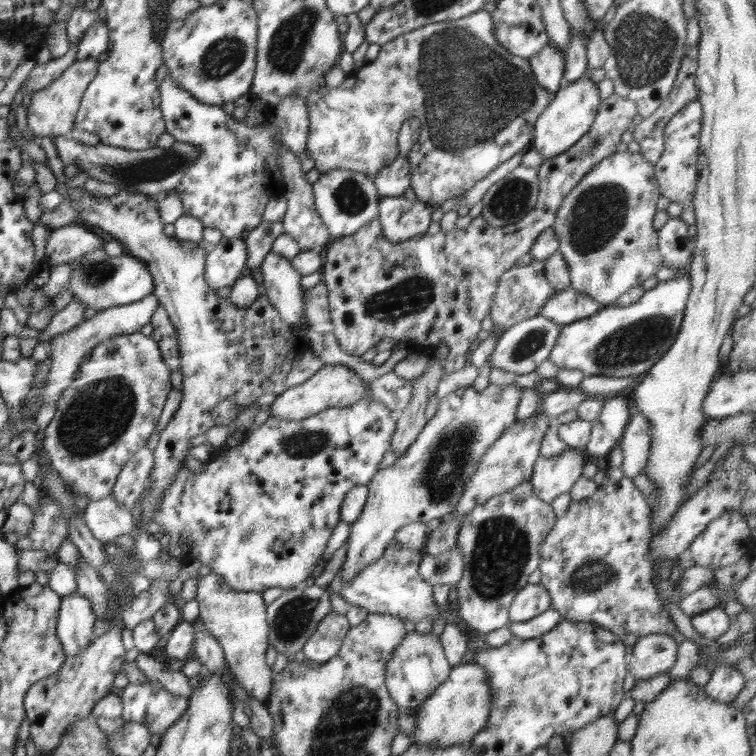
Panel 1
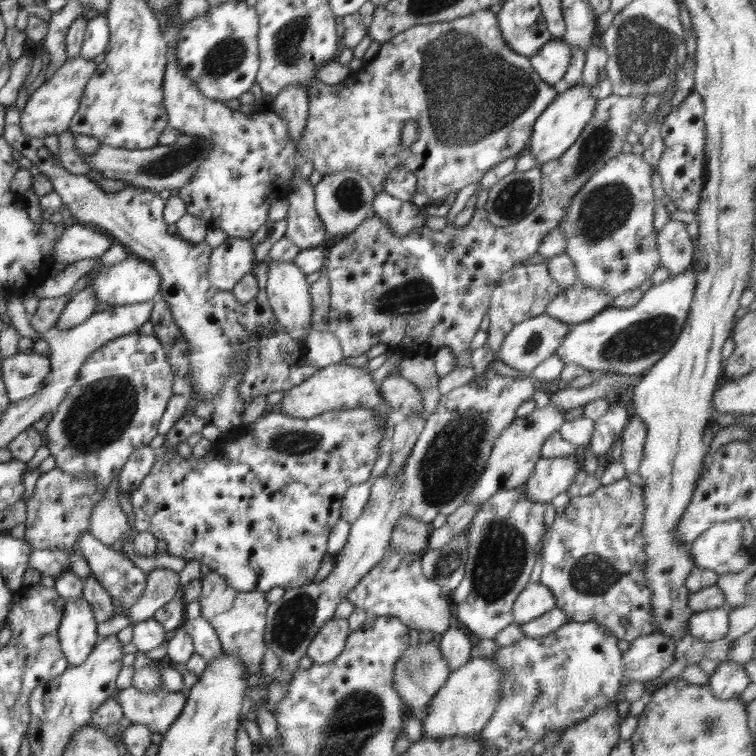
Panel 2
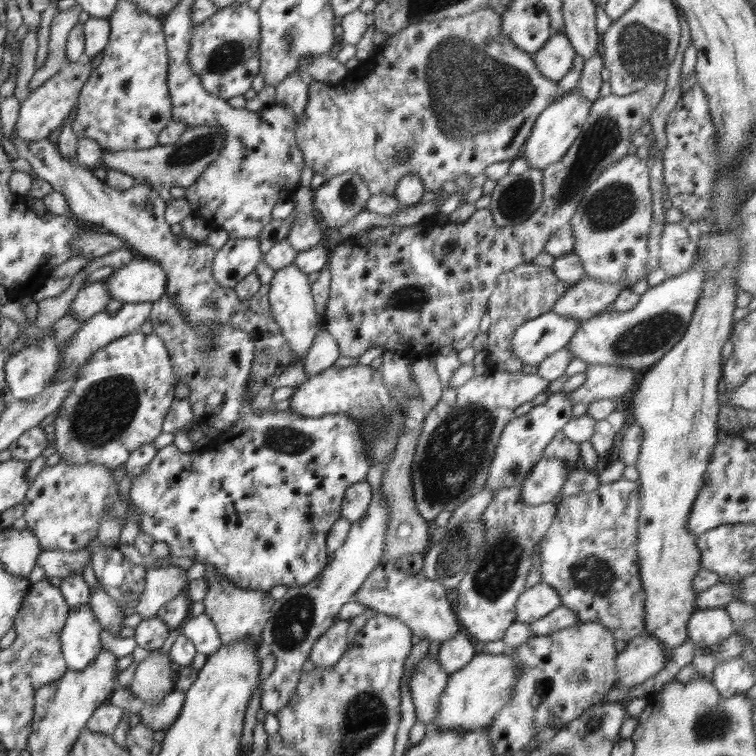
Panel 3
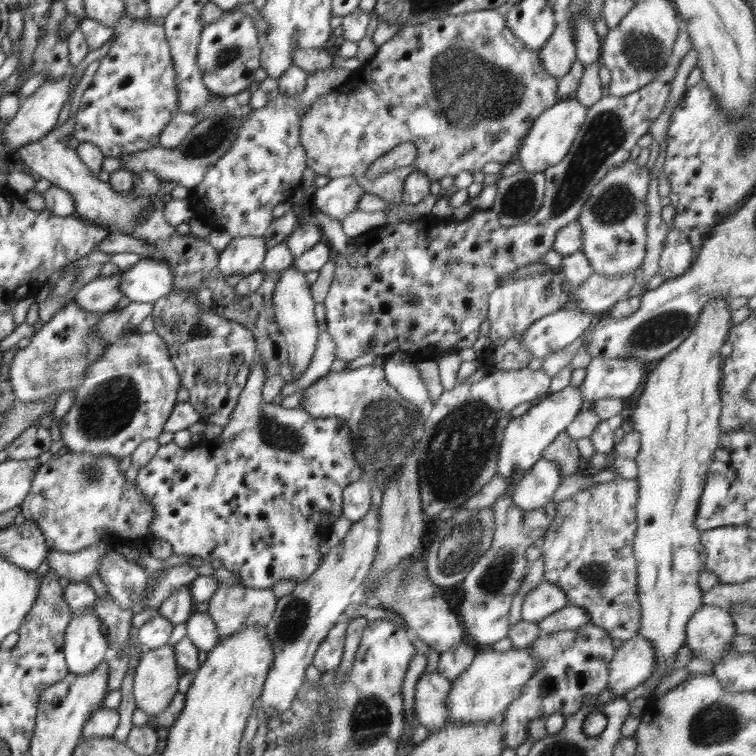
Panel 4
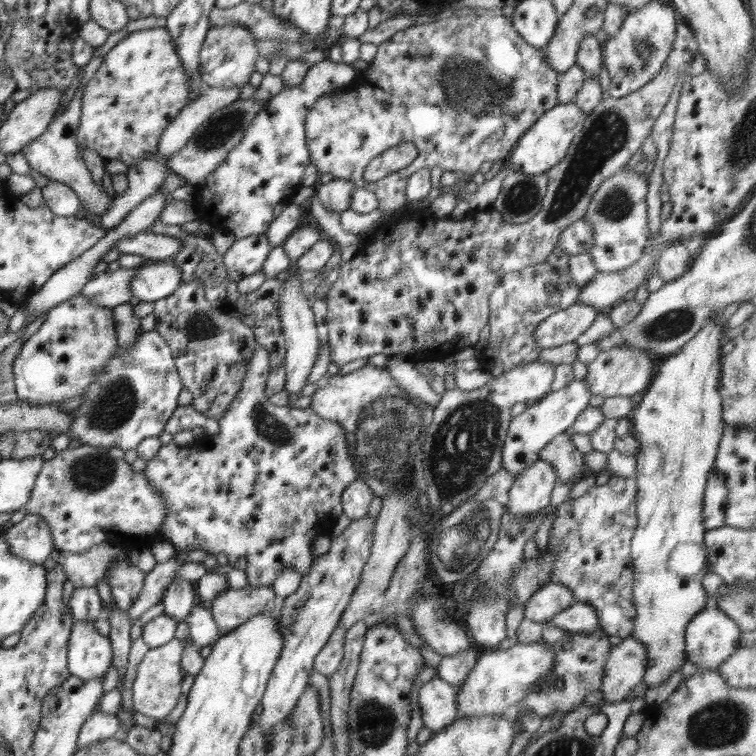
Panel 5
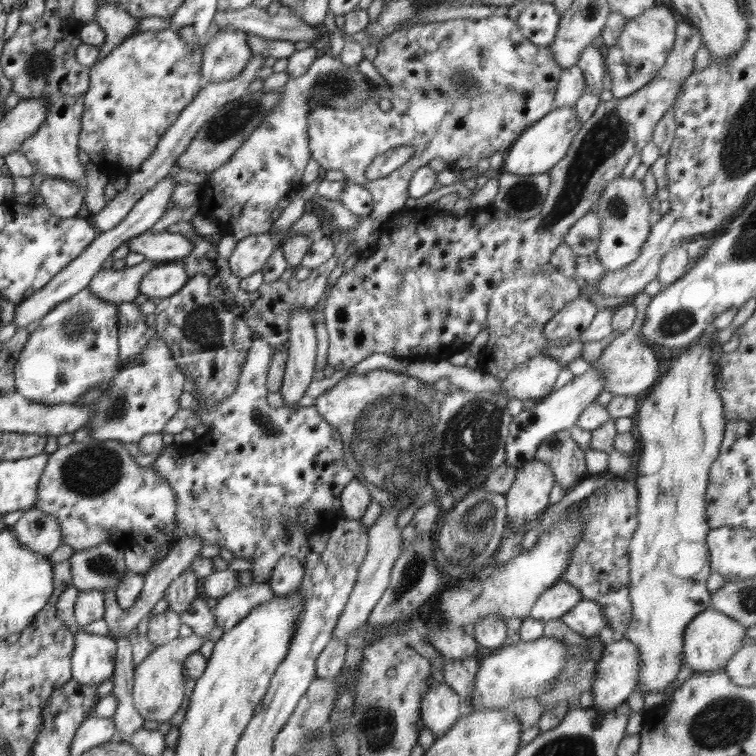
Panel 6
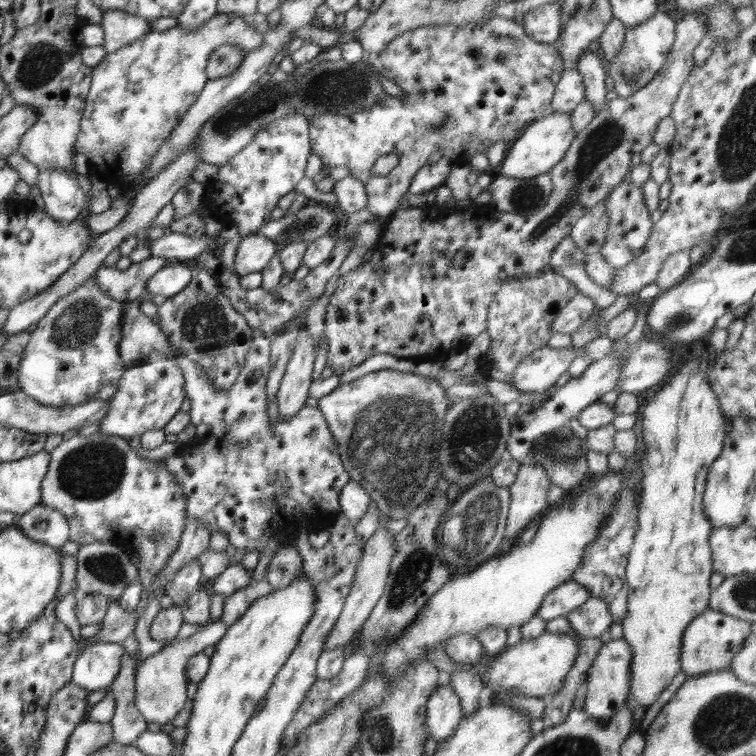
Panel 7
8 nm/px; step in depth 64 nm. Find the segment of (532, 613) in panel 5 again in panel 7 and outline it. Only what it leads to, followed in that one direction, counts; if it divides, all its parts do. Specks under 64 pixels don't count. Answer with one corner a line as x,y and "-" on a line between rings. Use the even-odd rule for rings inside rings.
570,579
554,588
551,593
545,596
542,604
539,604
535,615
546,621
552,620
558,616
567,615
572,610
576,610
590,597
592,596
587,588

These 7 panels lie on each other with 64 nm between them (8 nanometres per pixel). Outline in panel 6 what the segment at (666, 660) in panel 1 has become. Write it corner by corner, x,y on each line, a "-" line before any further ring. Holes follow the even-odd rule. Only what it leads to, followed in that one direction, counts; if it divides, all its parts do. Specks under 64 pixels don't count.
624,638
606,644
600,662
596,665
595,679
590,692
594,700
590,708
610,712
627,702
636,689
639,673
639,651

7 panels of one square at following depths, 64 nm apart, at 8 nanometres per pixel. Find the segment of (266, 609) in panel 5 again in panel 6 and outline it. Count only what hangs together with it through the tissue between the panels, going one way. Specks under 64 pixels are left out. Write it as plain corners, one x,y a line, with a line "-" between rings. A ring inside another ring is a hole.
253,582
249,586
238,586
236,590
217,599
216,607
213,609
216,625
210,631
209,636
198,636
194,633
186,637
178,636
171,642
152,650
150,656
146,656
135,667
132,696
136,710
146,720
155,720
159,724
168,722
177,713
184,700
184,684
187,677
183,664
186,657
192,652
198,652
205,642
216,643
225,631
234,628
234,625
252,612
254,607
274,597
275,594
268,582
258,584

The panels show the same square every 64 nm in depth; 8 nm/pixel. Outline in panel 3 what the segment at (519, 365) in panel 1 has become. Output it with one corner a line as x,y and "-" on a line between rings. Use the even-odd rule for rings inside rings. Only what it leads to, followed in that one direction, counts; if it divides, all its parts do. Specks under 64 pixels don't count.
550,310
518,327
509,350
524,366
540,365
547,356
565,348
581,322

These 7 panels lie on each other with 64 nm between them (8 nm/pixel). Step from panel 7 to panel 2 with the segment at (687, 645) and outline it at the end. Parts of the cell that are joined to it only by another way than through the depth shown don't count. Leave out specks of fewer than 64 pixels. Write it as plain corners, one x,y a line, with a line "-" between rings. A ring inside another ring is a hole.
725,606
693,613
689,618
692,638
713,642
725,638
729,631
729,616

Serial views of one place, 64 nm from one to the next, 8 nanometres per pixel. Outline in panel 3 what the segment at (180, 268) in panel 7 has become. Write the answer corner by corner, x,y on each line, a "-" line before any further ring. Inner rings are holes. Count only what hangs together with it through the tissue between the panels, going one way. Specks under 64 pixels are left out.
138,257
105,278
107,292
124,303
154,302
165,294
167,276
154,260

